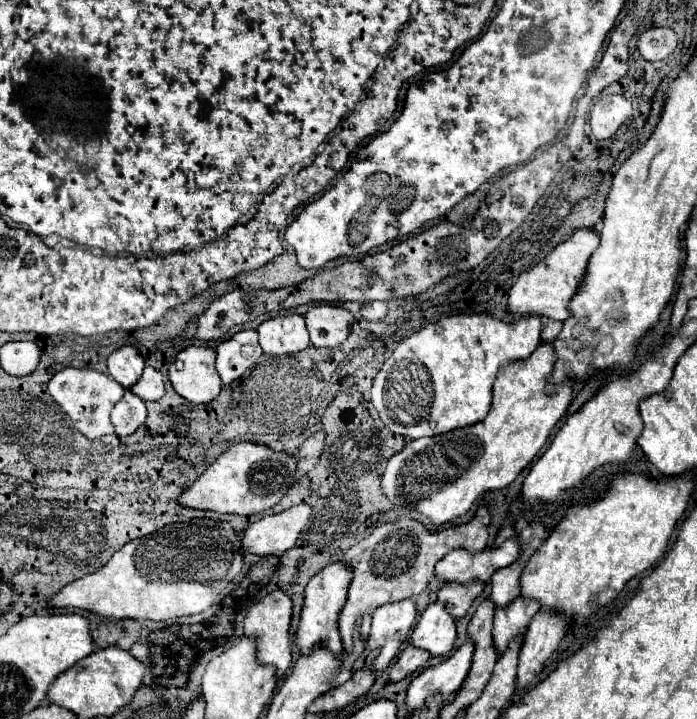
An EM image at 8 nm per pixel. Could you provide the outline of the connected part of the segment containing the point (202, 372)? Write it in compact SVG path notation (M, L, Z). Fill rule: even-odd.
M190 346L170 360L168 378L174 390L192 404L212 402L220 390L222 380L216 372L216 350Z

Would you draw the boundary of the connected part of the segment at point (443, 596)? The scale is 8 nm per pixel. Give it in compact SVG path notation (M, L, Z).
M482 582L444 584L438 592L438 600L444 602L444 606L446 606L448 614L452 614L452 618L462 618L482 590L484 590Z

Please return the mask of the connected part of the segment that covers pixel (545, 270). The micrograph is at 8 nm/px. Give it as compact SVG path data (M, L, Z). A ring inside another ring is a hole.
M576 230L566 242L558 244L542 262L538 262L528 272L520 274L516 284L510 288L508 294L508 310L516 316L544 316L550 320L566 320L570 316L568 312L568 300L574 296L584 270L586 262L592 256L592 252L598 246L598 232L596 230Z

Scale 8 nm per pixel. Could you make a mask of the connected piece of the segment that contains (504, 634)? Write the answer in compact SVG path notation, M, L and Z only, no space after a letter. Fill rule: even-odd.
M516 598L514 602L510 602L506 610L496 610L492 638L498 656L502 656L508 650L510 640L516 640L520 634L528 630L530 620L538 610L538 602L526 602L524 598Z

